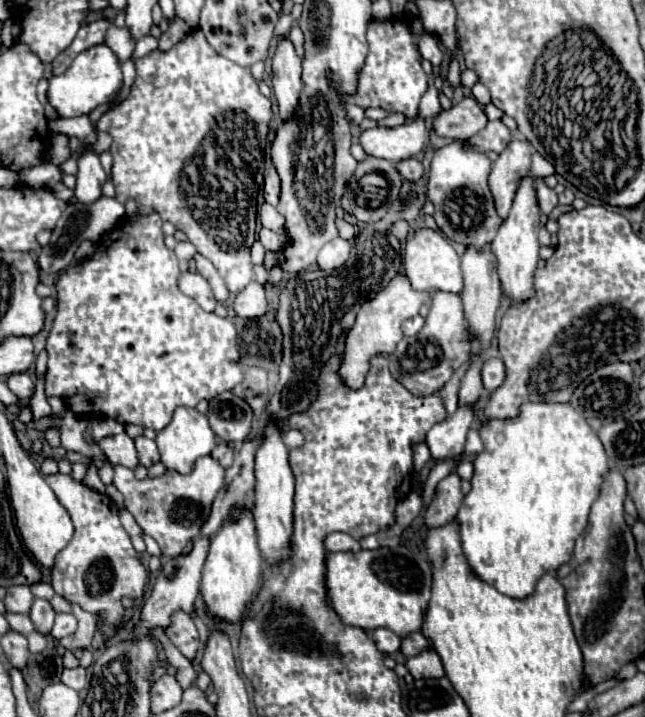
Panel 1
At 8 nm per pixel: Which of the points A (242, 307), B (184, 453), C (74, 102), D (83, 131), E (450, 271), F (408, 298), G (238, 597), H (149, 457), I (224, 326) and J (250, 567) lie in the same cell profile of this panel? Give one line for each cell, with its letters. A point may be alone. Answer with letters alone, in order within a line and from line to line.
A
B
C
D
E
F
G J
H
I

